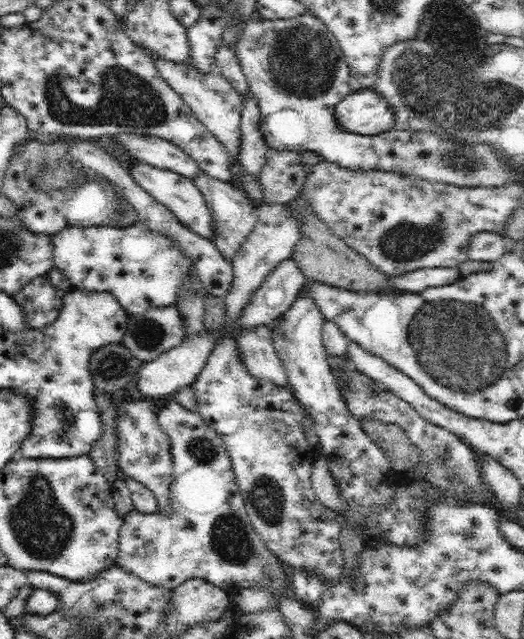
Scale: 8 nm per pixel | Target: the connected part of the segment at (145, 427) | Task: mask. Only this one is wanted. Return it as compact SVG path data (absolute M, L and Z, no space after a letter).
M147 399L123 402L115 415L117 434L117 461L124 476L129 476L147 487L157 498L158 512L171 511L170 485L174 480L170 441L159 427L158 411L166 399Z

